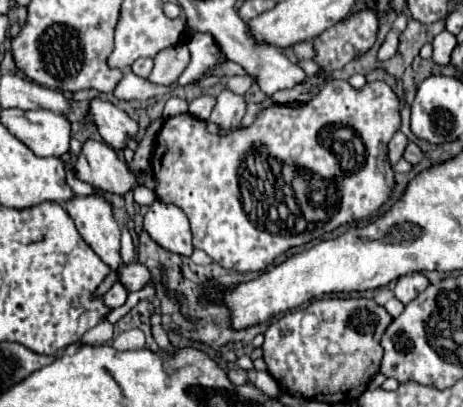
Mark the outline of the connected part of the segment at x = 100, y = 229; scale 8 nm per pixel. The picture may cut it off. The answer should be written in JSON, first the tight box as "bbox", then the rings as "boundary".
{"bbox":[66,196,120,294],"boundary":[[[76,196],[70,202],[66,202],[66,212],[74,220],[80,236],[88,242],[88,246],[102,258],[104,264],[110,266],[110,276],[98,288],[98,294],[104,294],[118,280],[118,268],[120,268],[120,226],[112,216],[112,206],[100,196],[86,196],[86,198]]]}

